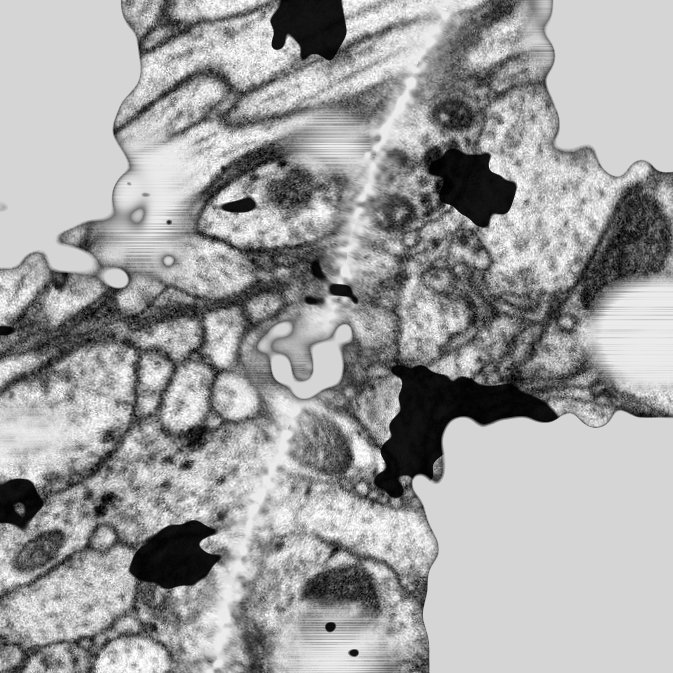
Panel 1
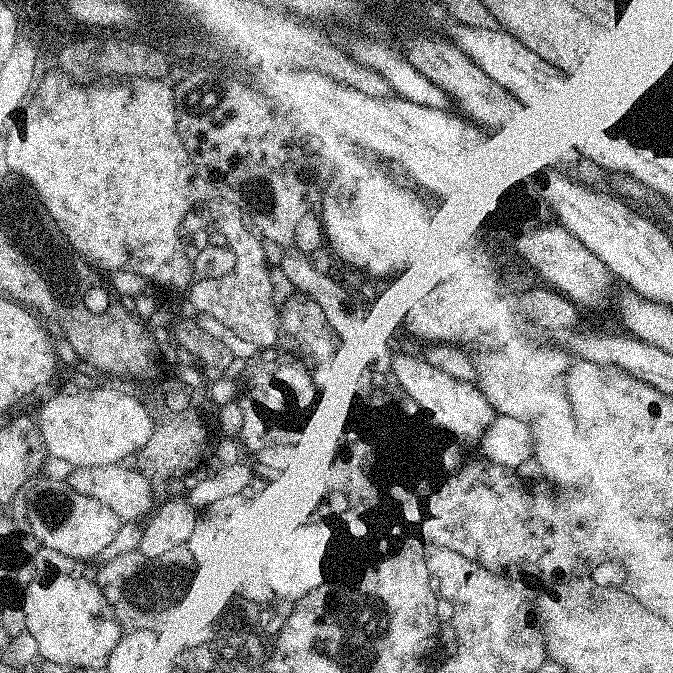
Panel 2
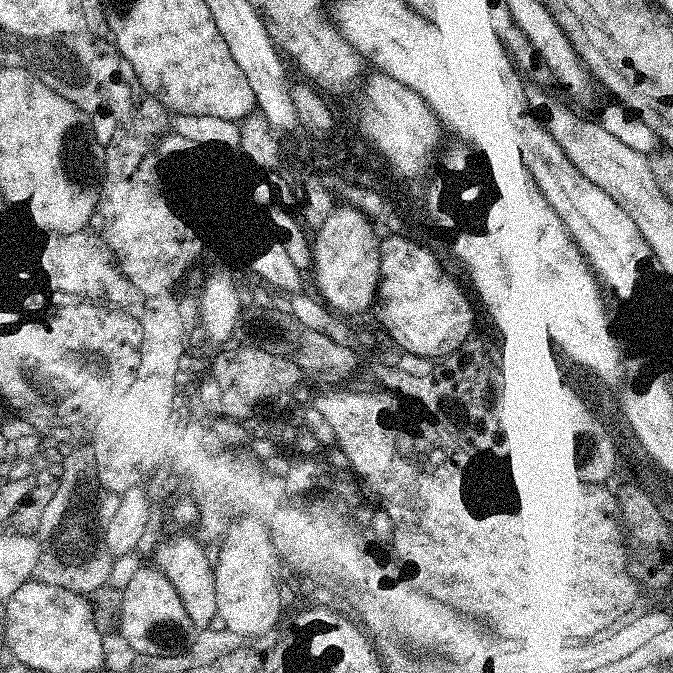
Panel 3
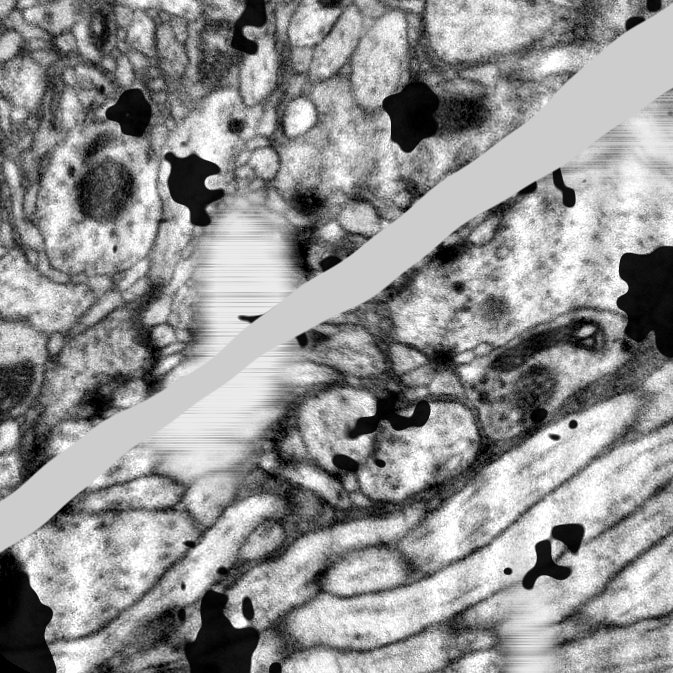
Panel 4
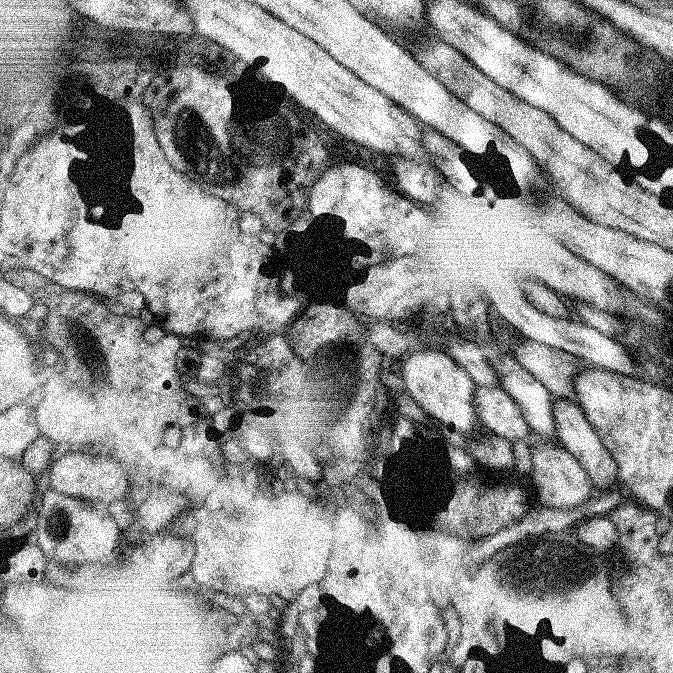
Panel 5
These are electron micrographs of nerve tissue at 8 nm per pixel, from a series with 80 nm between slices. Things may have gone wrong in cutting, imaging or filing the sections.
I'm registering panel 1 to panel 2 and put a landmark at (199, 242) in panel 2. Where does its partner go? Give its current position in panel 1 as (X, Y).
(460, 268)

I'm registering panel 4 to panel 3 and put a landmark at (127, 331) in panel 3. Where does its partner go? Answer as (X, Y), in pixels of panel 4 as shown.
(128, 257)

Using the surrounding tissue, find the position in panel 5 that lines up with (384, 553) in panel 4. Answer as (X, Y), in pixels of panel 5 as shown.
(463, 190)

